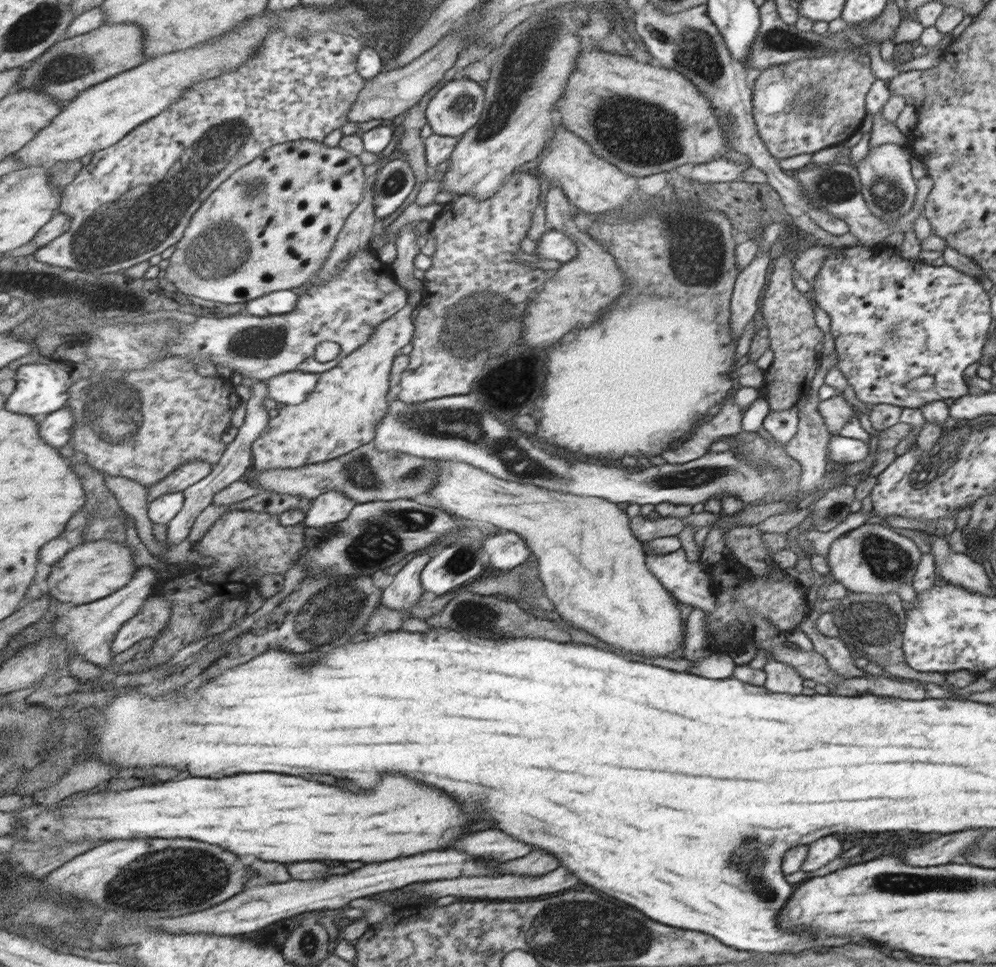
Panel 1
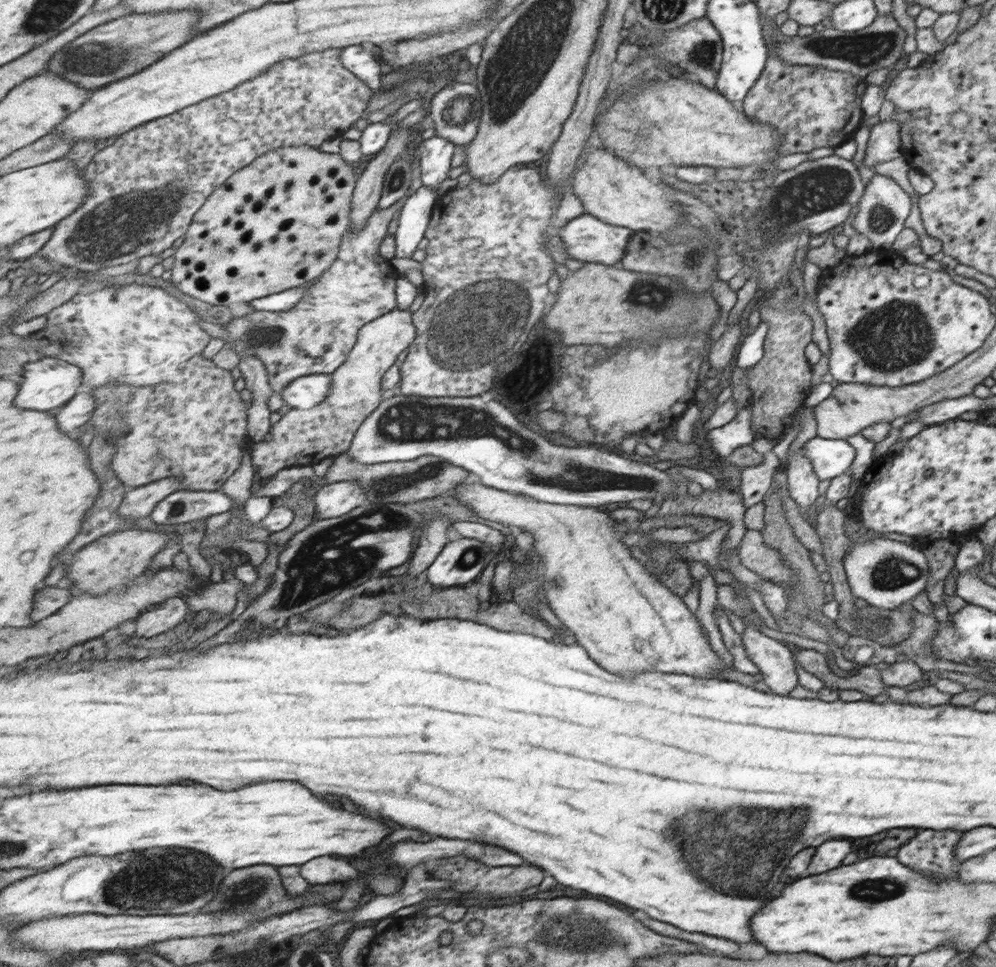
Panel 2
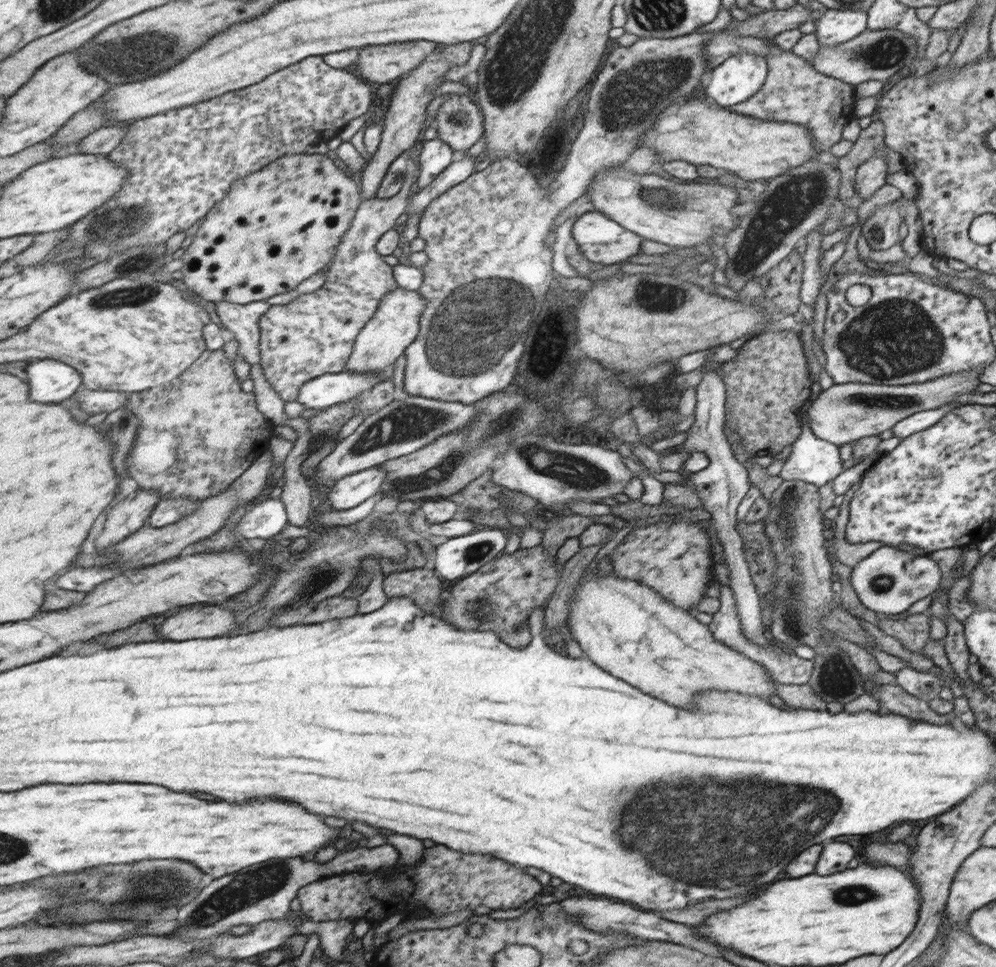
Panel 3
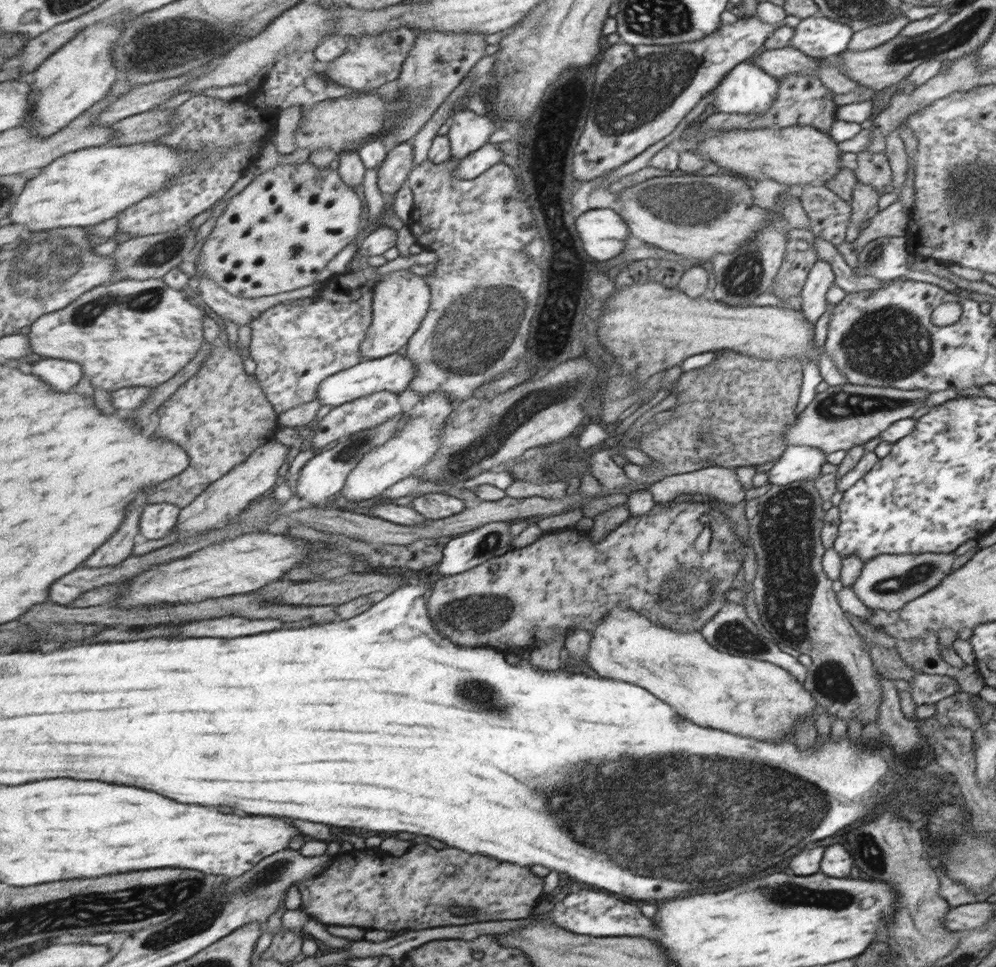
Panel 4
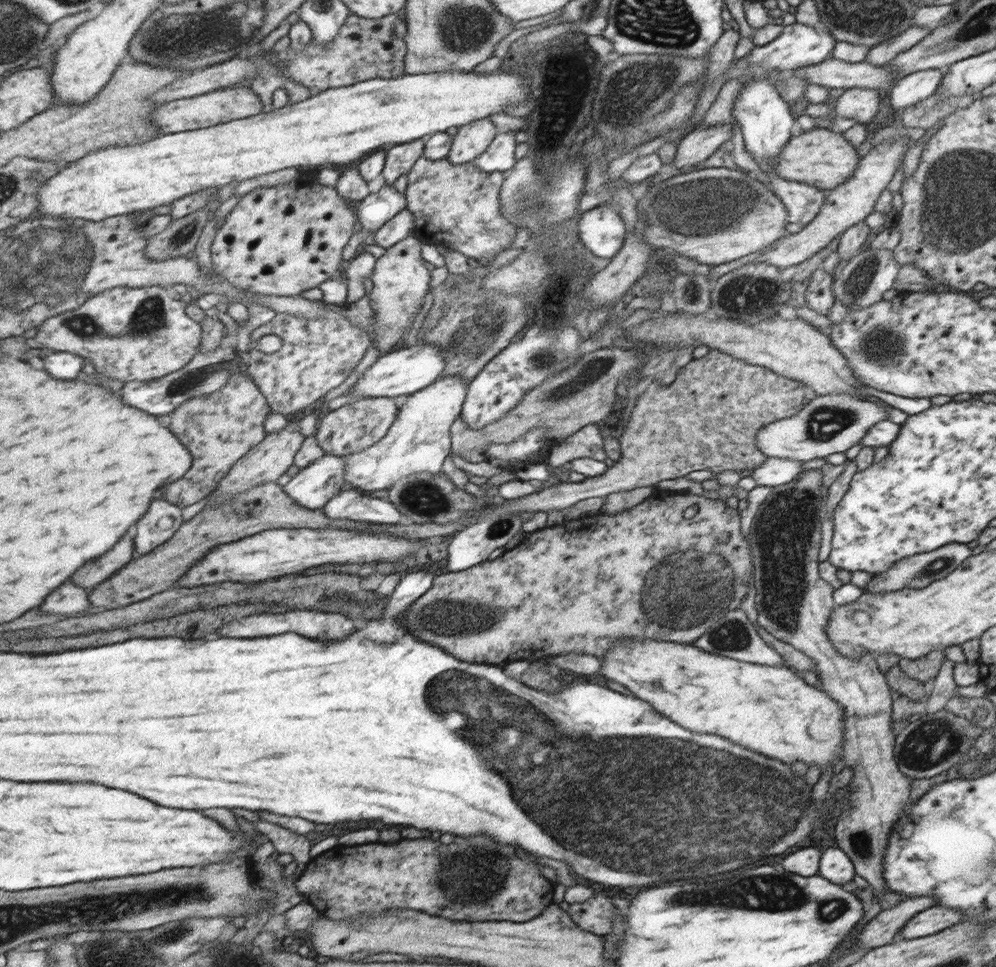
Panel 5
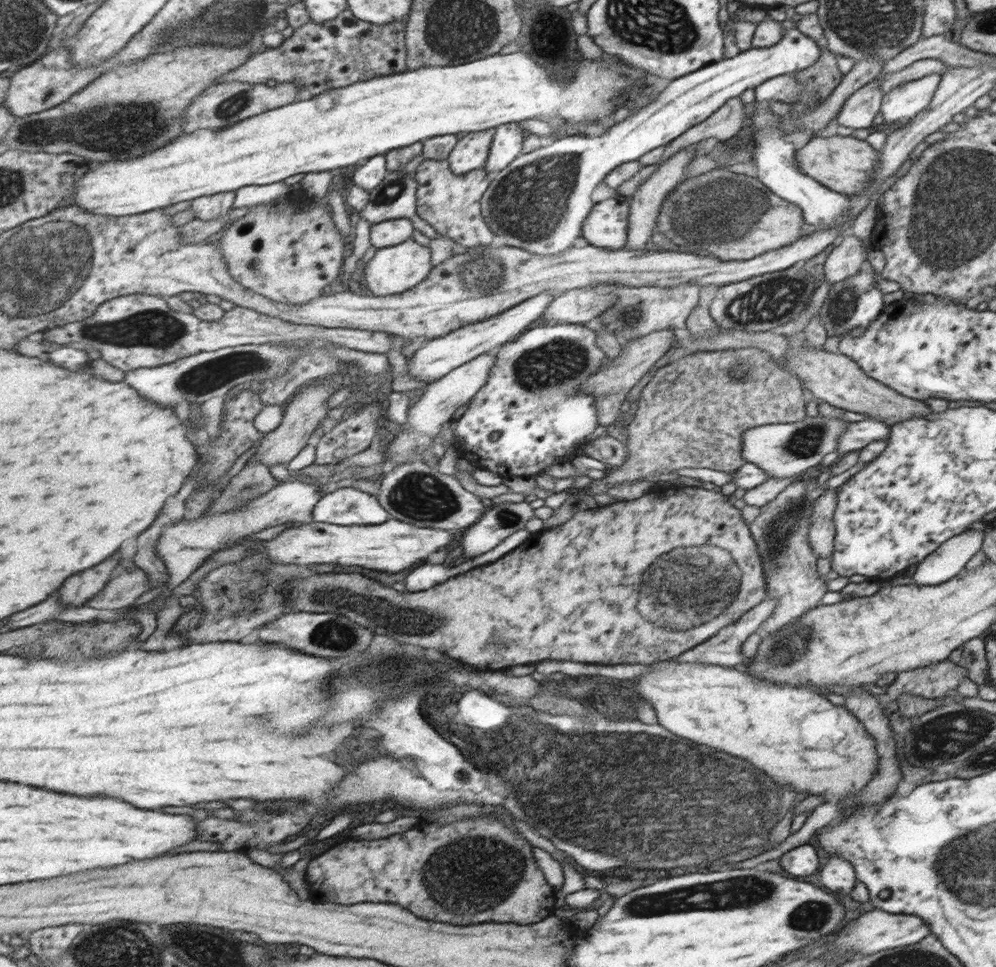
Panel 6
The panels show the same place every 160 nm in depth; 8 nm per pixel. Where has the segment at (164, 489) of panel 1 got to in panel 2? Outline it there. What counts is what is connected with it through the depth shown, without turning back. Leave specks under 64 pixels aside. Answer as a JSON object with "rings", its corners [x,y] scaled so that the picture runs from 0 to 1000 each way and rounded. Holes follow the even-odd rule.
{"rings":[[[164,494],[146,503],[129,506],[118,525],[118,532],[129,539],[151,535],[163,517],[183,505],[181,494]]]}

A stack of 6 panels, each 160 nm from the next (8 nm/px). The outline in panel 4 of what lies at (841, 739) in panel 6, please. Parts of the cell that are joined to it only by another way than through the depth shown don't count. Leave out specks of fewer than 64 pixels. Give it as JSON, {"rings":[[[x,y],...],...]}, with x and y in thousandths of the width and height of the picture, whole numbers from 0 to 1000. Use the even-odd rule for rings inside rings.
{"rings":[[[619,626],[615,628],[607,639],[603,640],[603,643],[599,644],[599,648],[595,649],[595,655],[592,656],[591,671],[589,674],[588,683],[593,693],[597,693],[597,696],[603,697],[605,701],[619,701],[623,705],[632,705],[632,707],[638,707],[638,709],[647,710],[652,718],[659,719],[661,723],[666,726],[672,726],[672,730],[676,730],[676,734],[680,734],[680,738],[692,747],[700,747],[700,751],[708,751],[708,753],[720,753],[720,755],[728,755],[728,757],[734,757],[734,759],[740,759],[740,761],[750,761],[750,763],[756,763],[756,765],[768,765],[768,767],[780,767],[784,765],[788,759],[796,757],[800,745],[803,743],[816,743],[816,736],[821,734],[821,726],[817,723],[815,718],[808,713],[800,702],[796,701],[791,694],[778,689],[775,686],[760,683],[760,680],[748,679],[744,677],[735,677],[726,675],[723,672],[718,672],[710,664],[708,664],[707,658],[702,656],[702,653],[694,653],[690,655],[680,654],[676,650],[670,650],[664,648],[663,645],[659,645],[655,641],[650,640],[642,634],[632,631],[628,626]]]}

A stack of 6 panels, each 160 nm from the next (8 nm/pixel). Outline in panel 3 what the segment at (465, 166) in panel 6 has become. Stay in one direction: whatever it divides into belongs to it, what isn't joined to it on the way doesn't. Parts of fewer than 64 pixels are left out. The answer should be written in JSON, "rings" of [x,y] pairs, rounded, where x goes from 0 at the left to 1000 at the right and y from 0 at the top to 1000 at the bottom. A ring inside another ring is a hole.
{"rings":[[[453,97],[438,117],[440,141],[460,160],[486,140],[485,118],[472,98]]]}

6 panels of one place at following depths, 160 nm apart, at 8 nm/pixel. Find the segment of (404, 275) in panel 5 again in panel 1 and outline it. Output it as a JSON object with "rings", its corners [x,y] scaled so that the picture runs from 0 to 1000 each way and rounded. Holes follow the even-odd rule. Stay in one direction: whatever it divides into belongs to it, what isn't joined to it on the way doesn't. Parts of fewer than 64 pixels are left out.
{"rings":[[[411,313],[405,321],[401,321],[399,325],[395,325],[393,329],[377,337],[377,343],[364,358],[360,358],[336,381],[320,386],[318,401],[306,417],[279,421],[279,429],[271,433],[269,442],[254,458],[253,471],[257,485],[292,485],[302,484],[308,480],[325,479],[373,457],[378,452],[379,437],[390,427],[392,421],[389,407],[397,403],[393,400],[393,393],[391,393],[396,374],[402,368],[401,362],[414,355],[418,343],[417,330],[413,329],[417,317],[418,315]]]}

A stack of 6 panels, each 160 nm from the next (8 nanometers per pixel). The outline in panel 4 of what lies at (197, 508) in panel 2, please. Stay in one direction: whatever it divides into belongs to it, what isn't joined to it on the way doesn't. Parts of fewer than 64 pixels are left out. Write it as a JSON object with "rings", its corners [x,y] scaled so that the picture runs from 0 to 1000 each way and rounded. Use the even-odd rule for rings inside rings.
{"rings":[[[149,520],[141,538],[142,557],[162,558],[179,541],[183,524],[172,520]]]}

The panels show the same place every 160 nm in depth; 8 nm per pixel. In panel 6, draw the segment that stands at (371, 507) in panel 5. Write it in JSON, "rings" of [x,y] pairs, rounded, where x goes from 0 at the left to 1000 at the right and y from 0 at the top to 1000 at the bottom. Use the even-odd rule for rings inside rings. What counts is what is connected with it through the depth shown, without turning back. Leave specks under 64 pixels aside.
{"rings":[[[354,504],[328,508],[317,521],[314,536],[318,540],[340,544],[379,543],[394,537],[377,512]]]}

